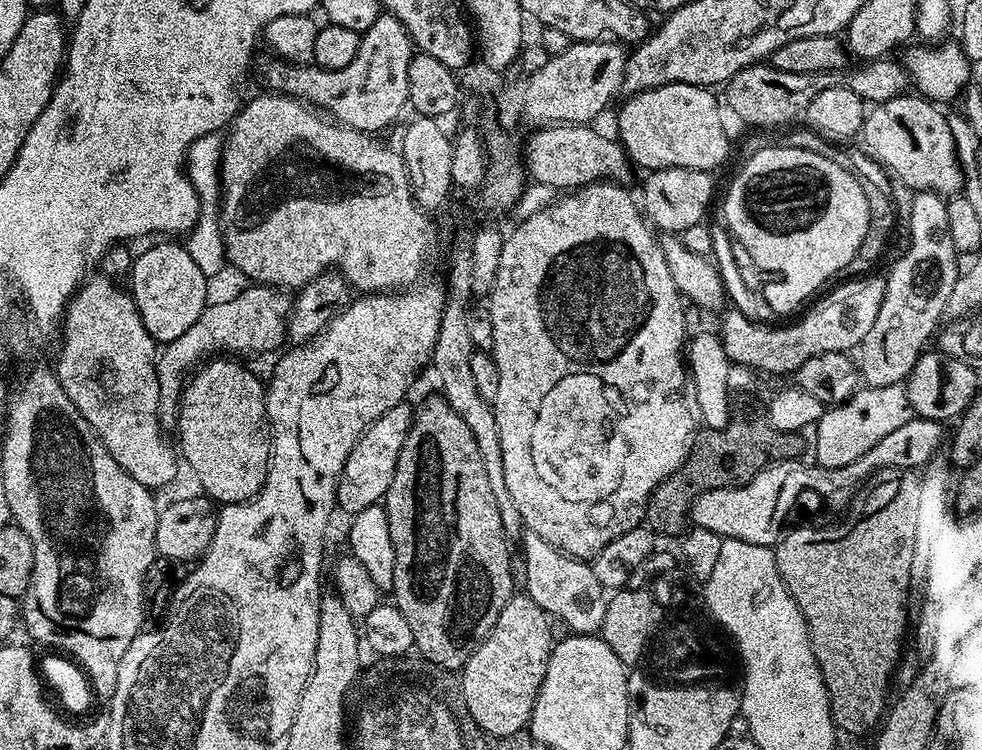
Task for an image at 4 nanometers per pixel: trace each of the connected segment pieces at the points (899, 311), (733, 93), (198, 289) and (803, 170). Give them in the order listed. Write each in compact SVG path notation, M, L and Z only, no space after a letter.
M916 192L912 205L908 208L908 228L912 237L908 240L908 249L897 258L900 273L895 273L892 292L888 295L886 306L866 342L858 350L860 356L860 388L873 390L901 383L906 366L929 343L928 335L936 328L936 323L945 315L944 307L955 280L960 275L960 264L956 243L952 237L948 200L939 192Z
M881 58L871 62L861 63L861 68L849 67L845 69L836 69L834 71L807 72L806 74L793 74L790 71L778 70L771 64L764 62L746 67L728 80L724 86L726 98L724 97L725 105L729 108L750 128L760 130L770 130L780 128L789 124L790 120L796 116L800 117L808 110L810 102L814 100L822 92L828 88L843 87L845 84L850 90L854 90L854 94L858 94L860 99L865 102L871 102L873 105L884 104L887 100L893 100L895 96L901 95L905 91L904 87L909 87L910 81L908 72L905 70L903 63L896 58Z
M168 242L172 244L156 244L153 248L145 250L141 256L137 255L134 260L134 275L131 277L131 291L136 298L136 305L142 314L142 322L146 322L146 326L150 330L150 334L154 334L154 338L158 338L161 342L167 342L178 338L178 334L182 334L182 330L186 330L186 326L190 326L190 322L194 322L194 318L204 307L204 285L205 275L202 270L198 270L194 258L190 258L187 247L180 242Z
M767 148L751 153L747 157L748 161L740 168L740 173L732 180L732 185L728 188L728 193L724 196L724 217L723 223L727 230L734 237L735 243L757 264L760 268L781 268L788 275L788 280L792 283L792 292L796 296L812 296L823 284L828 284L839 272L844 272L855 261L858 250L862 246L862 238L866 238L866 230L870 222L870 210L866 206L866 194L862 190L857 173L847 172L842 165L830 157L824 156L823 151L811 152L801 148Z

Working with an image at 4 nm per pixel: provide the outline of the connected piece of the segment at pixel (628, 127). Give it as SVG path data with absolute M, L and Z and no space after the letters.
M667 84L627 97L616 120L618 139L629 161L643 170L693 168L712 172L728 156L728 136L720 121L721 101L698 84Z

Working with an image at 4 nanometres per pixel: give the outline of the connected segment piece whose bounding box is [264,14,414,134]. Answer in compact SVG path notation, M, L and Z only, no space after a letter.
M382 14L377 18L382 22L380 28L370 26L368 31L360 36L360 45L357 53L346 66L341 69L328 71L317 66L305 66L302 64L290 64L279 58L269 59L269 64L264 68L264 80L269 84L273 93L281 96L293 96L295 100L303 100L305 104L327 114L337 124L345 124L359 132L380 134L383 128L394 123L404 108L409 107L408 102L408 75L410 74L410 62L414 55L412 39L408 37L408 31L393 16Z

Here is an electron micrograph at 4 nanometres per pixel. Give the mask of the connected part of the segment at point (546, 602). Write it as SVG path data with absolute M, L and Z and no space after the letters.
M535 542L529 543L527 550L528 569L524 572L524 580L528 583L526 588L535 604L543 608L549 617L557 616L569 637L595 637L602 590L594 582L591 567L575 564L573 560L563 560L549 548Z

